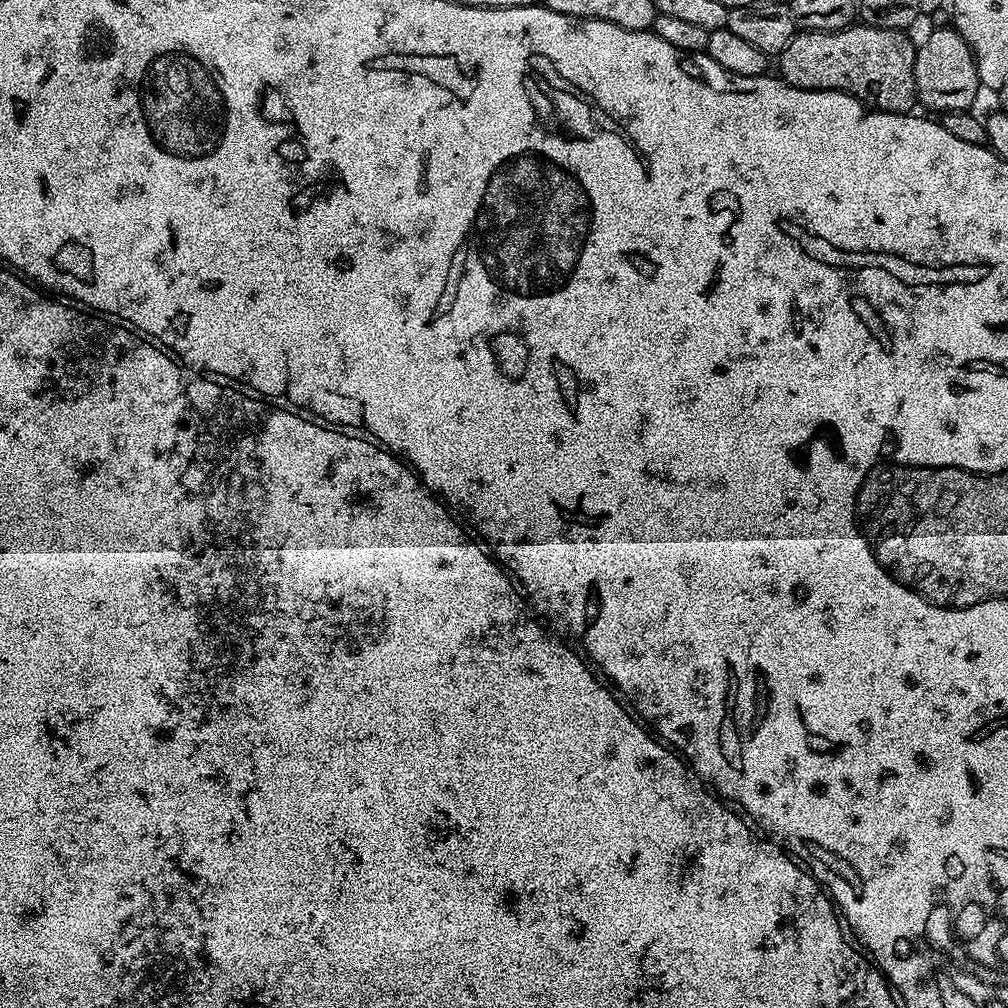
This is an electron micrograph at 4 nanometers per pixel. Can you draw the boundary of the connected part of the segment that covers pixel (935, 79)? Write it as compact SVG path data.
M955 27L936 28L916 49L916 94L921 105L933 108L936 114L963 112L971 109L976 100L976 91L982 85L976 73L976 60L968 43L961 38Z

